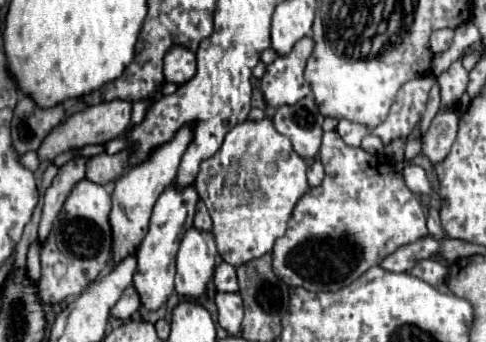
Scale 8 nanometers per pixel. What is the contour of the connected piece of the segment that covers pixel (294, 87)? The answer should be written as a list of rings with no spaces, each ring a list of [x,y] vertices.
[[[303,37],[295,43],[289,55],[279,55],[271,65],[267,65],[267,71],[261,79],[261,91],[269,107],[295,105],[311,91],[311,87],[303,79],[305,63],[311,53],[313,39]]]

